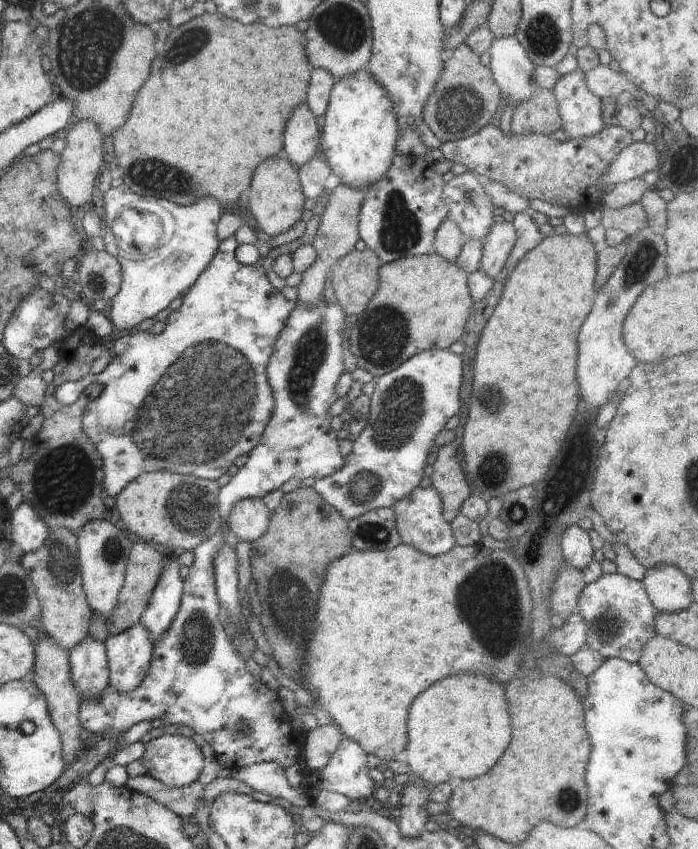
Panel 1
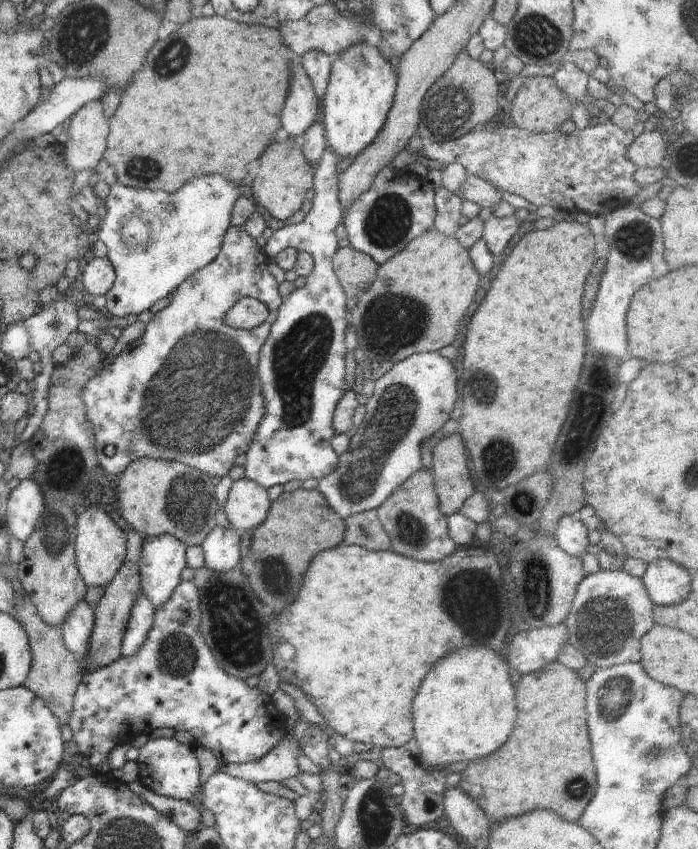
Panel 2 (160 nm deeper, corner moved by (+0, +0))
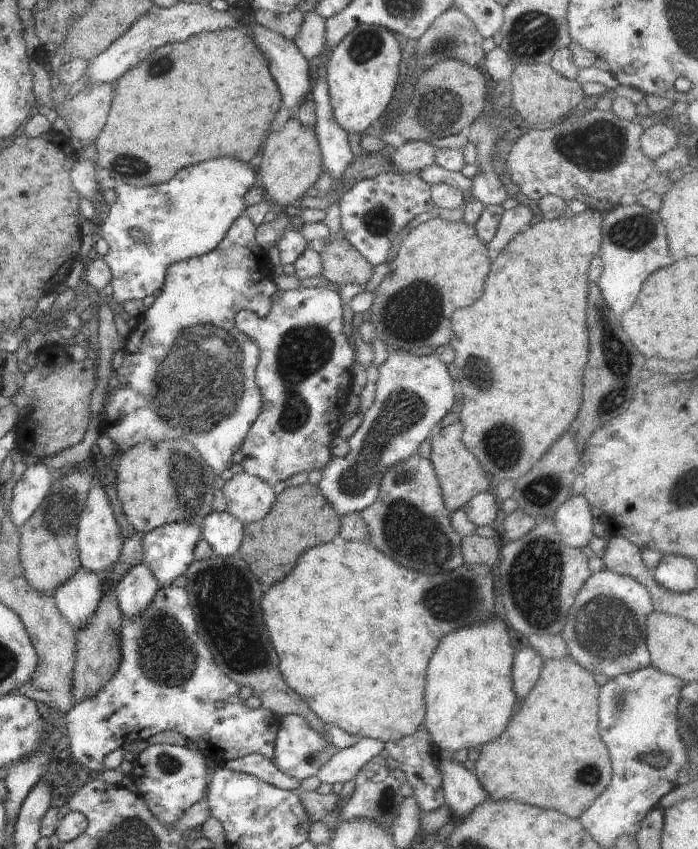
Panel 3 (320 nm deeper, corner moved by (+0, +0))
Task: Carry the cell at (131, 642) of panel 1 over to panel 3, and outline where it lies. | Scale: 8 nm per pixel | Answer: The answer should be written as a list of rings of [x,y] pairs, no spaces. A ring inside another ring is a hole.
[[[144,563],[137,564],[115,586],[118,608],[127,617],[139,615],[160,588],[157,578]]]

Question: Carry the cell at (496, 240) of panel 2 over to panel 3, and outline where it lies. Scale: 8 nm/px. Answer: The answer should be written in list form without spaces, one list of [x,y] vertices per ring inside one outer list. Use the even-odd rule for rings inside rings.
[[[517,205],[513,209],[504,209],[494,238],[487,244],[490,252],[500,252],[521,232],[530,227],[534,212],[528,205]]]

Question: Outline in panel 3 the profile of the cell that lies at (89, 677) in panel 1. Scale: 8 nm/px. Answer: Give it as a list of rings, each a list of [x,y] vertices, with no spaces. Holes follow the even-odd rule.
[[[80,567],[53,592],[56,608],[74,629],[82,630],[98,608],[103,596],[101,575]]]

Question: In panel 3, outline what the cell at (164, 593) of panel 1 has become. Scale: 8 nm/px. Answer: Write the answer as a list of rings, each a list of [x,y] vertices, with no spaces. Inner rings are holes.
[[[194,519],[162,525],[144,535],[141,562],[148,566],[160,587],[170,586],[195,561],[195,546],[202,536],[202,528]]]

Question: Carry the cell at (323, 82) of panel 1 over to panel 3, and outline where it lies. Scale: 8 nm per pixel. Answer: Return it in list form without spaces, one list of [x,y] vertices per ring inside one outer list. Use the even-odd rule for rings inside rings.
[[[315,10],[307,12],[293,41],[307,60],[312,60],[312,58],[324,53],[325,18]]]

